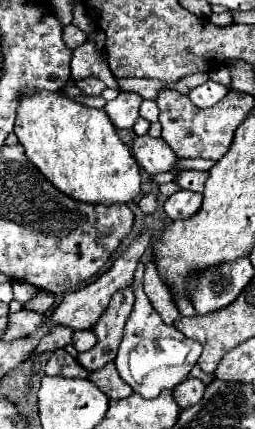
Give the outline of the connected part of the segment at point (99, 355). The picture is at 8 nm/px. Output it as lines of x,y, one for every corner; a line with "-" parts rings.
129,285
127,289
115,293
103,317
93,325
93,333
97,335
97,345
85,353
79,353
77,361
83,367
97,371
115,359
123,337
125,319
131,315
131,309
133,309
133,289

